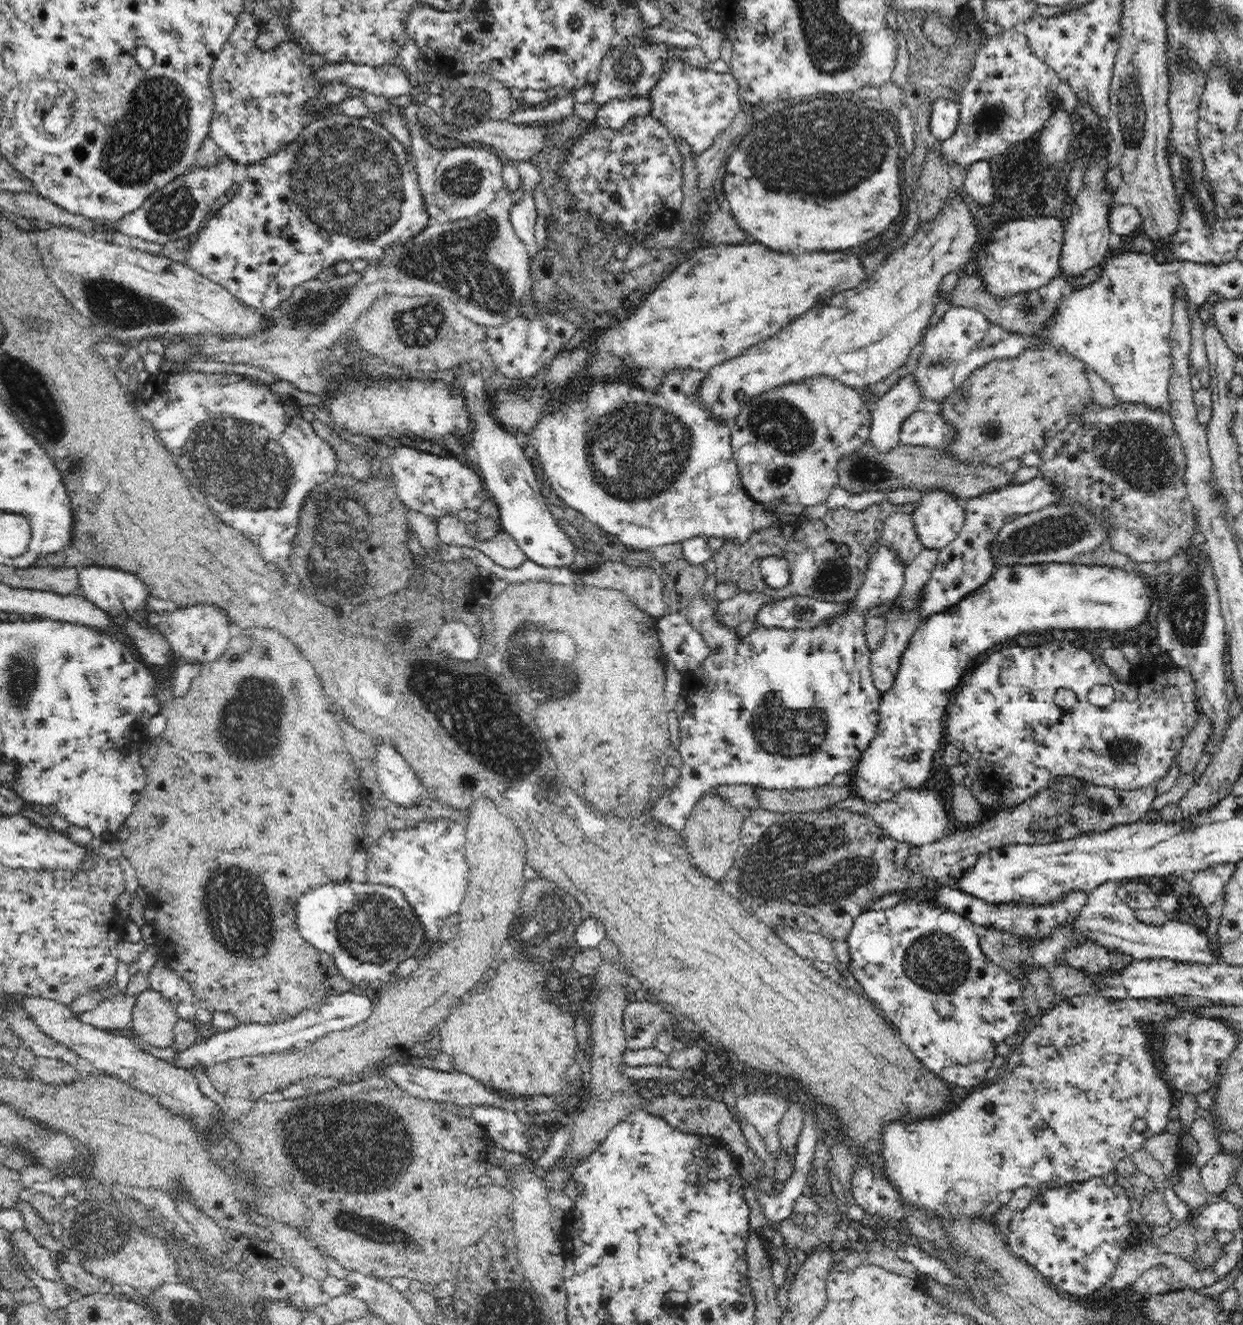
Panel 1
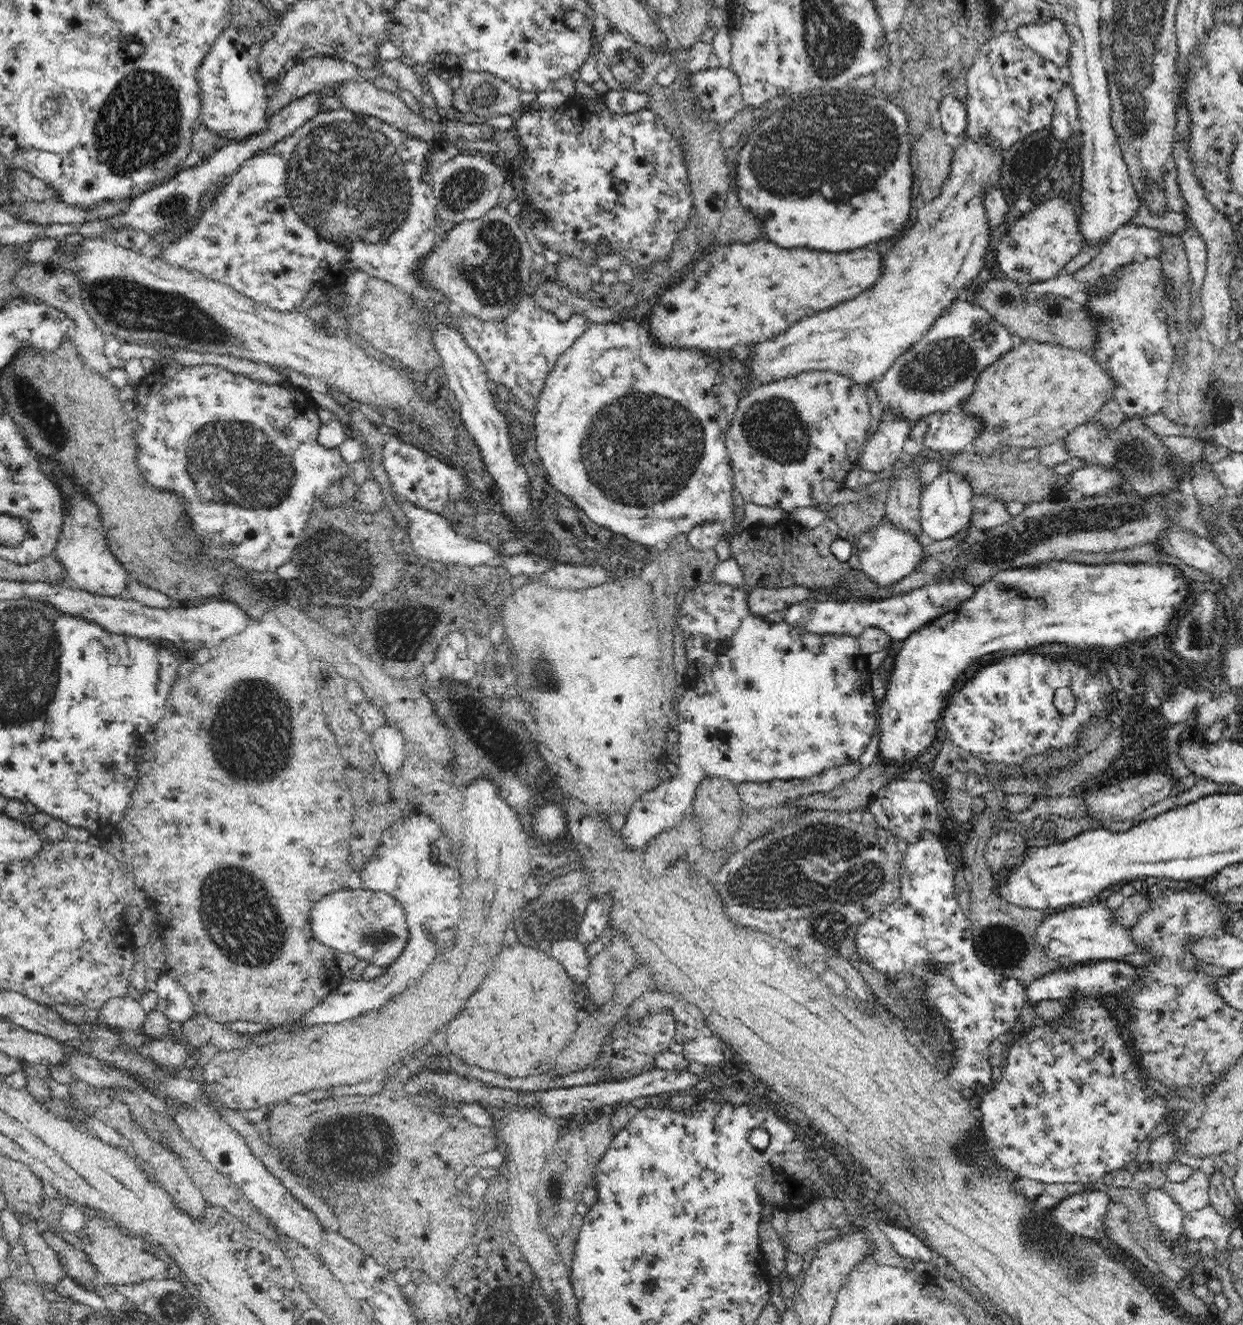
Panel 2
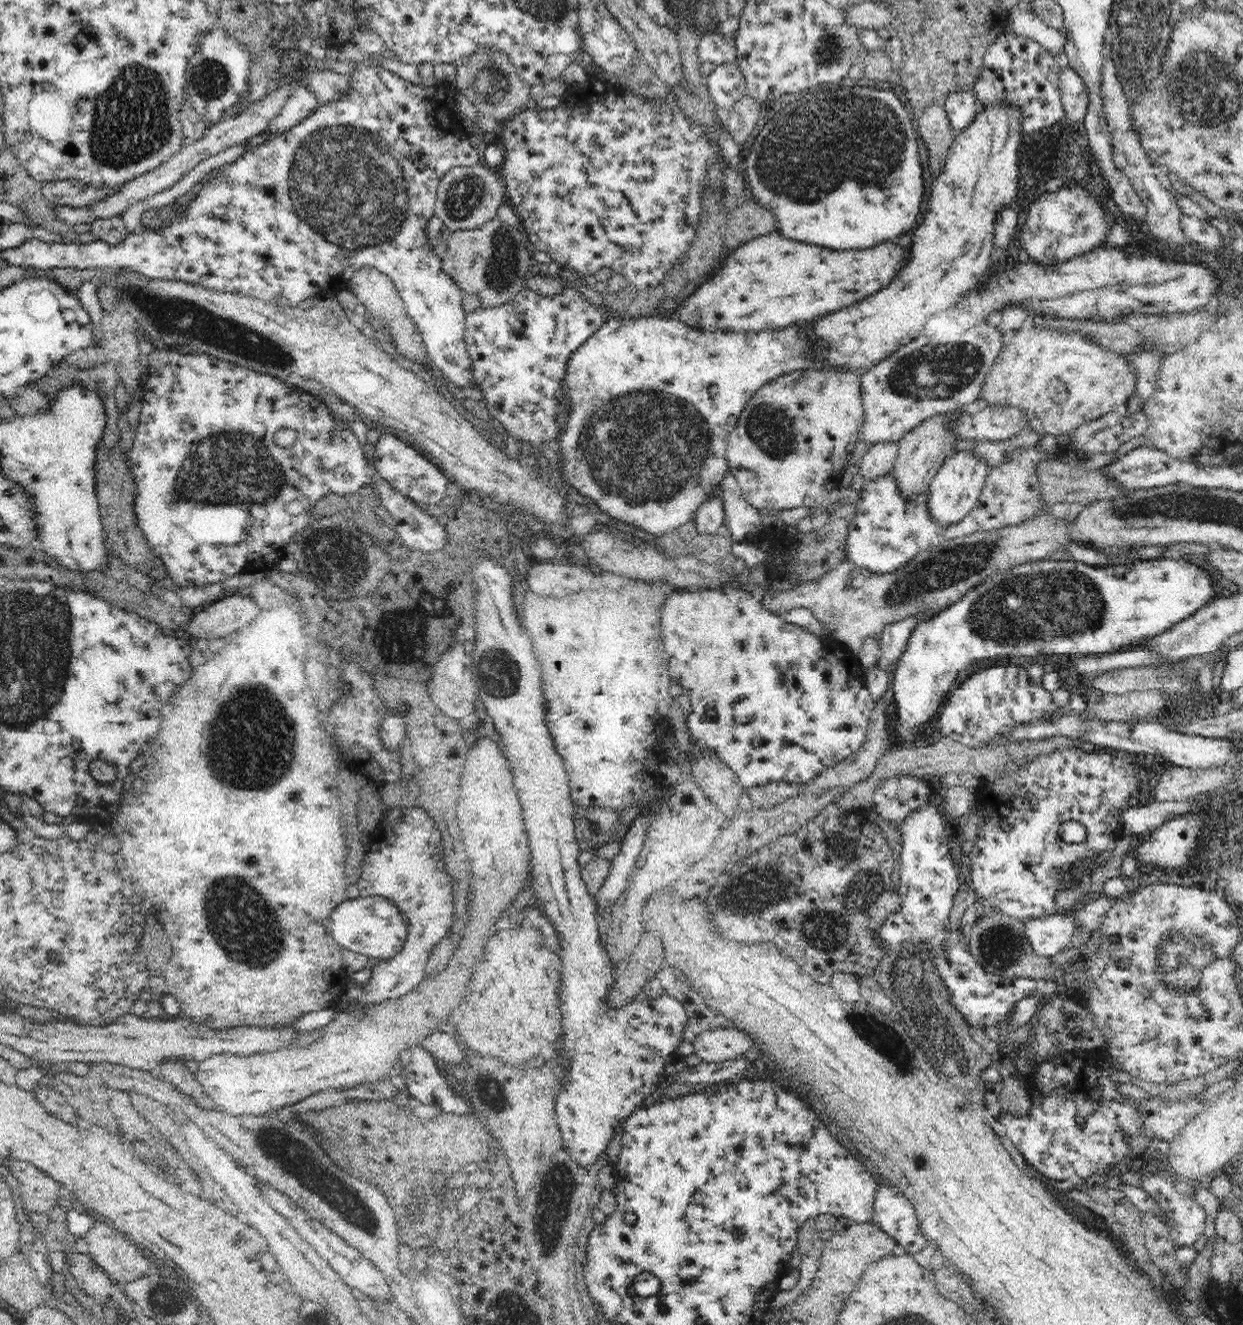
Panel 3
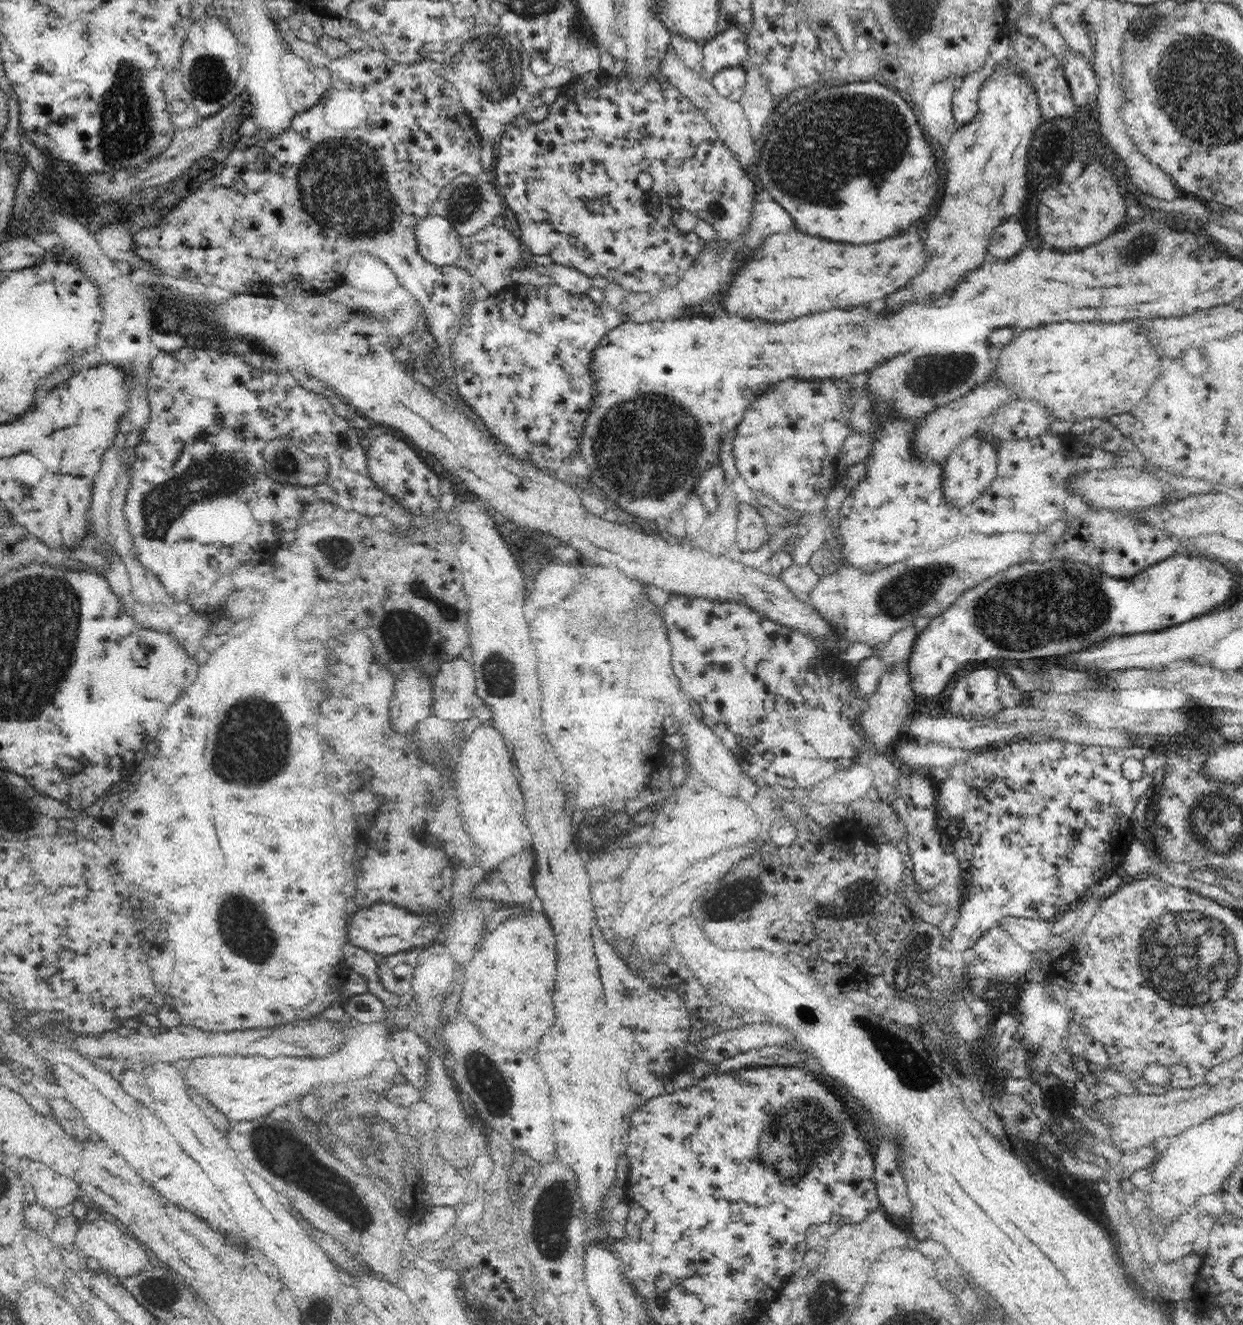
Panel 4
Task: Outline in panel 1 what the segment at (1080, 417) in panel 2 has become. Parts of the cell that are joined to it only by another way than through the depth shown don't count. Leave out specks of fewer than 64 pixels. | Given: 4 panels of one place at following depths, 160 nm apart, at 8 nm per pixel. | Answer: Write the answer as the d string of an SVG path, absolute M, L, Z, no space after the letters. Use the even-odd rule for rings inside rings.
M1029 346L1012 358L995 360L975 370L960 389L956 389L940 406L940 412L957 430L957 439L946 450L974 465L1000 465L1026 452L1044 449L1052 437L1063 433L1068 425L1088 407L1094 405L1095 394L1085 362L1073 354L1058 352L1050 346Z

